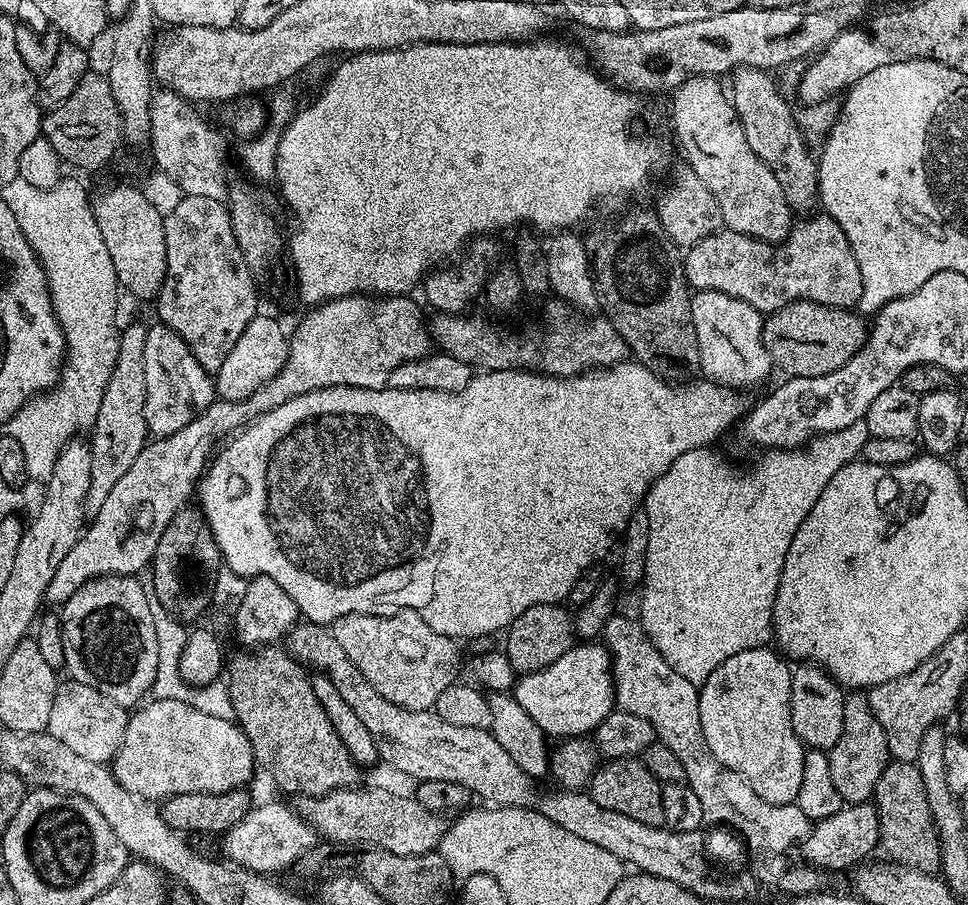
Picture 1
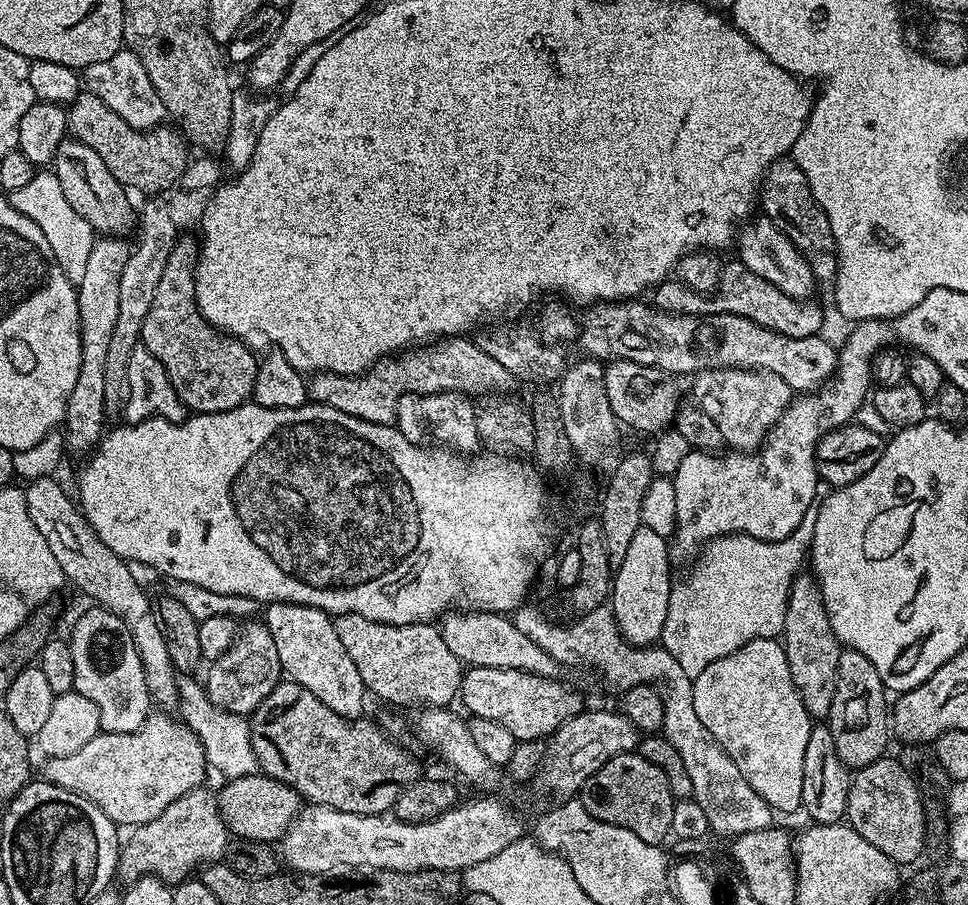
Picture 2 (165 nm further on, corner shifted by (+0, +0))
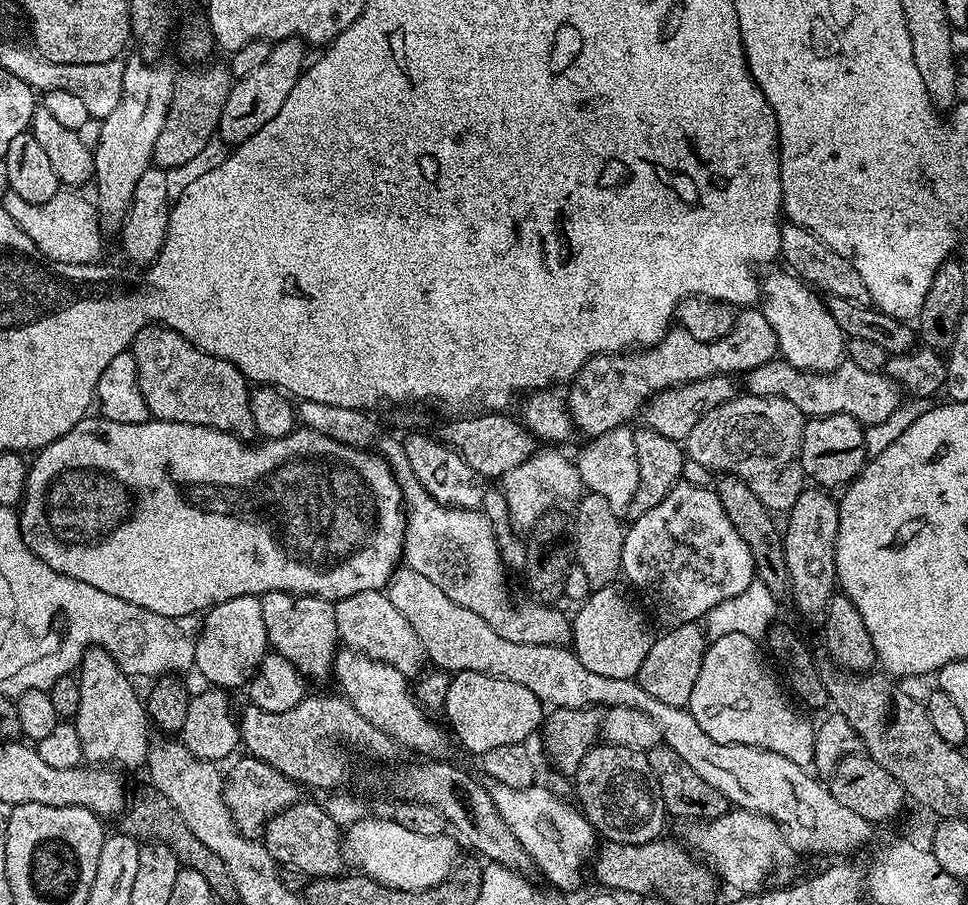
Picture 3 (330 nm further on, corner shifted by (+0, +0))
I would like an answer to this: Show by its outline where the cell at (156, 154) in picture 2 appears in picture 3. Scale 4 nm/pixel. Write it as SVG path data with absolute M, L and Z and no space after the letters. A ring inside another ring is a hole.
M221 62L221 64L212 64L209 63L207 66L209 68L204 68L201 72L188 72L185 76L181 75L179 77L177 86L175 90L172 91L172 105L170 106L170 110L166 114L166 122L162 126L162 134L158 134L158 142L154 142L154 150L152 151L152 164L157 168L169 169L169 168L177 168L178 166L182 166L182 162L190 162L190 158L194 158L196 155L200 153L204 149L205 146L209 144L211 140L217 135L220 119L222 118L222 106L226 106L226 98L230 98L230 90L232 89L232 85L234 83L234 77L232 75L231 70L229 70L227 63Z

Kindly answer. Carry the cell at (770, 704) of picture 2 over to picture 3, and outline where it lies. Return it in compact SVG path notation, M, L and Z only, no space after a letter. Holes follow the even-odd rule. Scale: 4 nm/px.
M726 634L715 637L704 649L702 670L698 670L698 682L694 682L694 690L690 694L690 702L687 706L688 712L694 718L694 722L698 722L698 726L702 726L702 730L706 730L710 738L714 738L714 742L765 748L774 754L782 754L782 758L790 758L790 762L795 764L811 765L816 737L813 721L810 722L806 717L799 716L792 709L793 701L786 695L773 669L771 667L768 669L764 665L765 657L762 655L761 645L759 648L756 644L759 643L746 634Z

